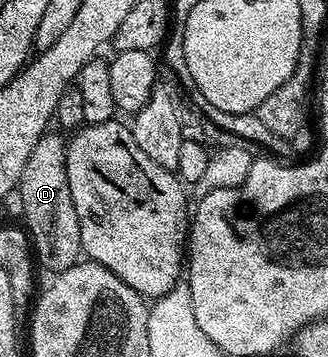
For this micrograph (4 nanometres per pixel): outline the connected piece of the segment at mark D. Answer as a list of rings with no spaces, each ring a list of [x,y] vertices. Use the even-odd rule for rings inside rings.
[[[45,133],[34,145],[18,190],[22,197],[23,226],[30,236],[35,258],[39,266],[51,273],[70,269],[82,259],[82,233],[78,225],[78,213],[74,209],[74,197],[70,197],[70,181],[66,177],[66,139],[63,134]]]

